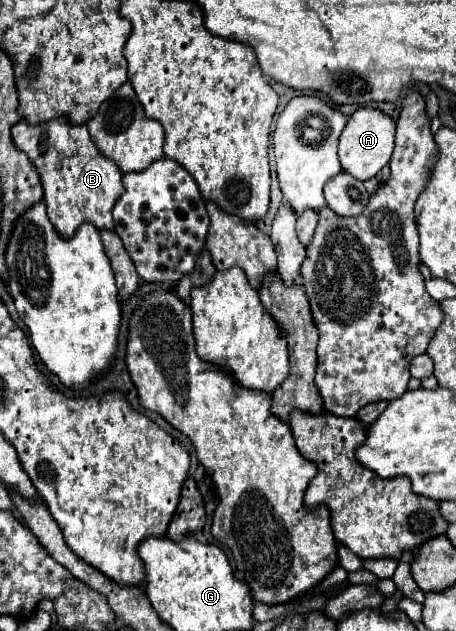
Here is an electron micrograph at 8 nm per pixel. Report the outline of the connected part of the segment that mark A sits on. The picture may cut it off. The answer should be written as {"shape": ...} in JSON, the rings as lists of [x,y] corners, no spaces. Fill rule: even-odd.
{"shape":[[[361,108],[351,116],[349,124],[345,126],[339,138],[341,168],[361,182],[371,180],[381,172],[383,166],[389,164],[393,148],[395,148],[395,120],[379,110]]]}

